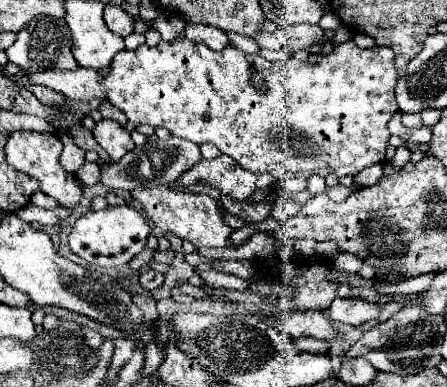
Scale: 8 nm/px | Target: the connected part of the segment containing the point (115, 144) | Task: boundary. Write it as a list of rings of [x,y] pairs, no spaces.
[[[101,120],[95,130],[93,130],[95,140],[101,144],[101,148],[109,154],[111,162],[117,162],[123,154],[127,154],[129,150],[135,148],[129,132],[125,128],[121,128],[117,122],[113,120]]]

